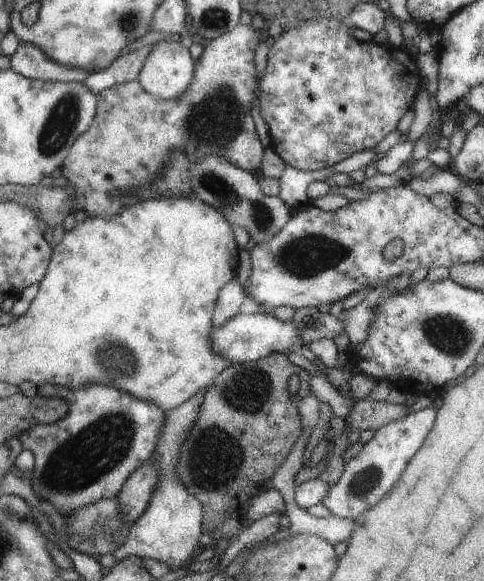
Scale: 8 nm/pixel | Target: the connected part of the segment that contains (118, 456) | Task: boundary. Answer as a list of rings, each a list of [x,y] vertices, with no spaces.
[[[96,381],[78,387],[42,384],[38,386],[36,395],[55,395],[67,403],[66,415],[56,422],[32,426],[26,433],[17,436],[21,448],[30,450],[34,456],[30,485],[35,497],[50,502],[59,514],[92,505],[99,499],[116,497],[133,471],[155,450],[165,416],[153,403]]]

